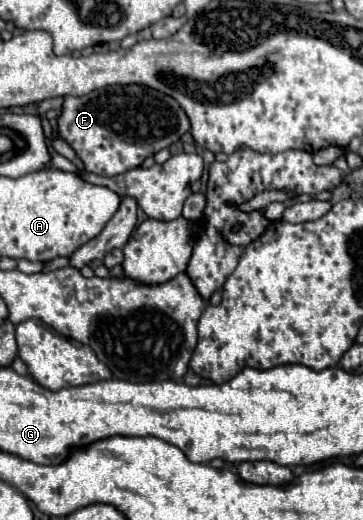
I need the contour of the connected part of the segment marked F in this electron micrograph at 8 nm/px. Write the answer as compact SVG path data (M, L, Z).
M109 86L101 90L93 90L85 96L67 96L63 102L63 112L59 116L59 136L71 144L77 156L83 160L85 170L101 176L117 176L131 168L143 164L147 156L153 156L161 148L169 148L189 130L189 120L183 108L167 94L161 94L147 86Z

